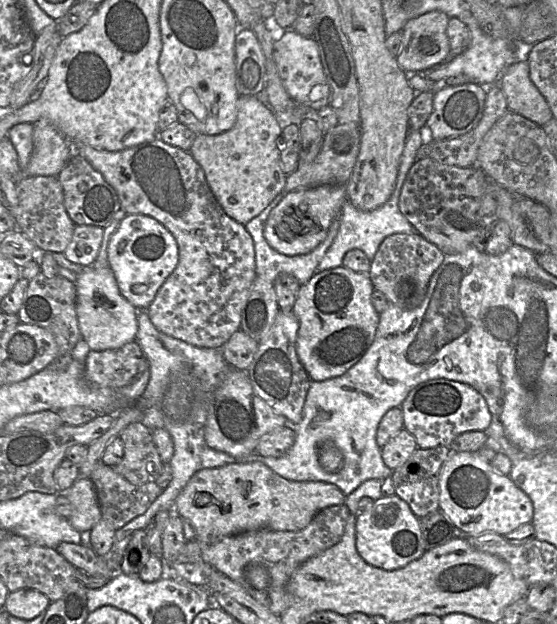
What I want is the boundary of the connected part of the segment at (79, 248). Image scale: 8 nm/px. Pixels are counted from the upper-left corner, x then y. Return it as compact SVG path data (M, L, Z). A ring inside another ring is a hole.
M76 225L72 239L64 251L65 257L76 264L90 267L101 247L104 228L92 225Z

